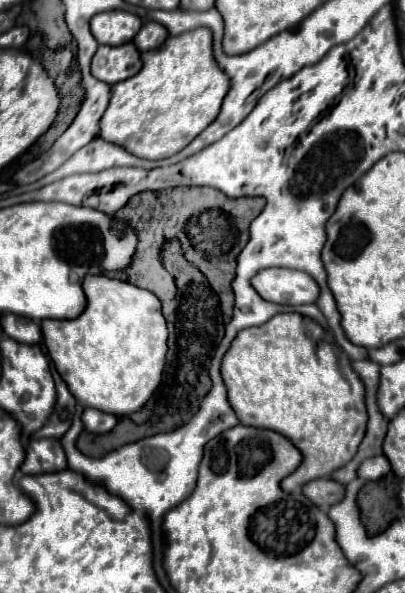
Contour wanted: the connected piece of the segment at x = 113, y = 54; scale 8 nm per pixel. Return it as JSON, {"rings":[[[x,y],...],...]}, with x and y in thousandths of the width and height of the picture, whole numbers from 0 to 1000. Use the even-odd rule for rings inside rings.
{"rings":[[[319,71],[309,78],[244,78],[225,105],[225,121],[249,138],[289,142],[333,128],[348,111],[348,88]]]}

